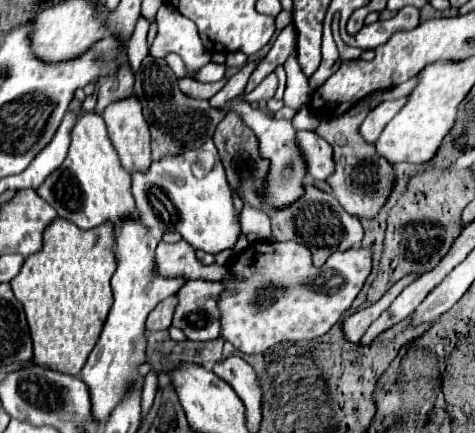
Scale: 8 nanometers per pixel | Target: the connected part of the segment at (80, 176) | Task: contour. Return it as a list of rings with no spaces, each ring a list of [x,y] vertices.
[[[76,98],[70,102],[68,110],[76,114],[76,122],[70,130],[68,156],[62,166],[42,182],[38,194],[58,212],[60,218],[72,220],[84,230],[90,230],[106,220],[114,222],[114,226],[118,228],[118,222],[122,218],[138,216],[134,198],[130,196],[130,174],[122,168],[118,154],[114,154],[102,116],[98,116],[94,110],[86,112],[82,108],[82,102],[78,102]]]

